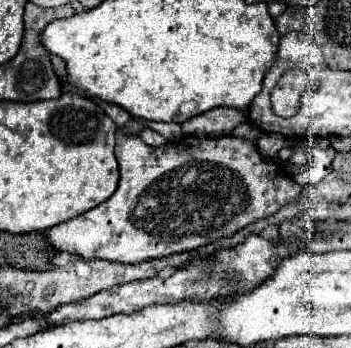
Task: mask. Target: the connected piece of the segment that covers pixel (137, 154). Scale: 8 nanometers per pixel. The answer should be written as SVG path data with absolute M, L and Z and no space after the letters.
M123 127L117 129L115 133L117 137L117 145L115 145L115 157L119 161L119 169L121 169L121 179L119 179L119 187L117 191L109 197L109 201L97 205L95 209L89 209L87 213L81 213L77 215L75 219L69 219L57 227L51 227L45 235L47 235L47 241L57 249L57 251L67 251L67 253L75 253L75 255L81 255L85 259L107 259L107 261L123 261L123 263L131 263L131 261L147 261L147 259L155 259L155 257L167 257L171 253L183 253L183 251L191 251L191 249L199 249L207 243L213 243L217 239L227 239L231 235L235 235L237 231L241 231L243 227L263 219L263 217L269 217L273 213L277 213L281 207L285 207L287 203L291 201L297 201L303 193L303 185L299 185L297 181L293 181L275 161L267 159L259 147L257 147L257 141L251 141L251 139L245 139L245 137L235 137L235 135L223 135L223 137L213 137L213 139L197 139L197 137L183 137L175 143L167 143L167 145L161 145L159 149L151 149L147 143L141 141L139 135L129 135L125 133Z

